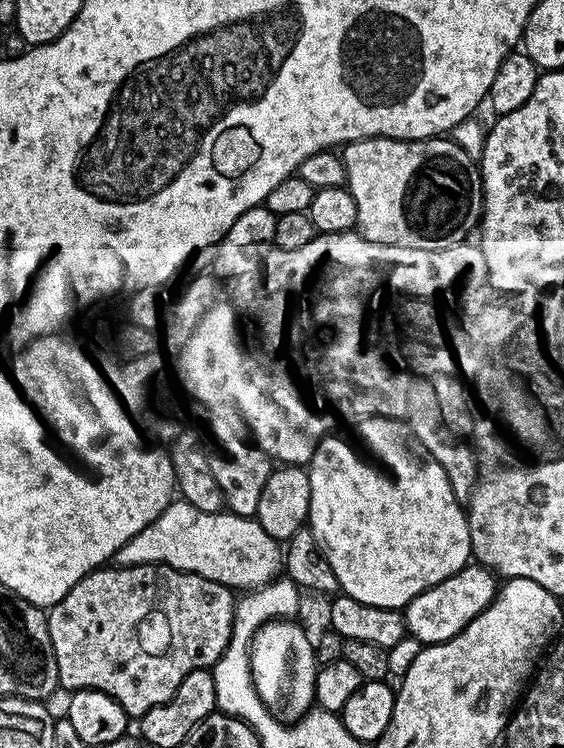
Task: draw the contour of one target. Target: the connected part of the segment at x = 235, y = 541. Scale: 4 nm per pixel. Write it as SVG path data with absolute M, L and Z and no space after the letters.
M176 498L146 530L138 530L126 546L116 551L115 563L121 568L139 564L165 564L202 578L224 584L233 590L265 588L282 572L282 548L256 519L227 510L206 514Z

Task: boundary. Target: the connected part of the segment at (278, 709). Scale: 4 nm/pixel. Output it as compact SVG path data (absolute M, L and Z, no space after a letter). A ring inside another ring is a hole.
M291 619L269 620L256 631L248 654L252 681L260 701L281 722L295 722L309 712L316 699L316 649L314 640Z

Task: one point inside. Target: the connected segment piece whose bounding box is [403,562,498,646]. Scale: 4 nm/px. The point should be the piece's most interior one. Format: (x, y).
(439, 613)

